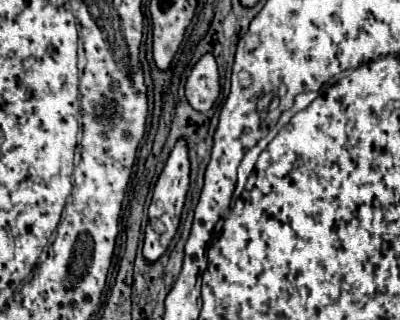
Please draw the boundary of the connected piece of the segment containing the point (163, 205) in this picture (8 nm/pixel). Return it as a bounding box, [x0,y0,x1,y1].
[144,139,190,263]

